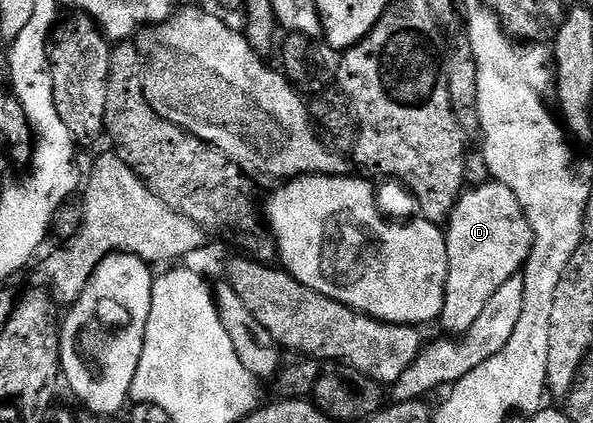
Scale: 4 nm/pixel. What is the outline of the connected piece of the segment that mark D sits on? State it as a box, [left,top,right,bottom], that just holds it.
[440,180,534,336]

